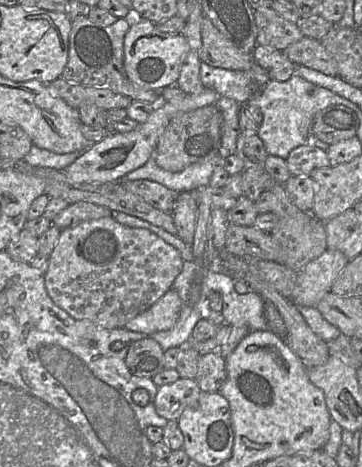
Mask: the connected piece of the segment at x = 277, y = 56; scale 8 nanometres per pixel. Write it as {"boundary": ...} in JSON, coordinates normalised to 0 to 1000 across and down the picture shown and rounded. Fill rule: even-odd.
{"boundary":[[[710,94],[696,118],[702,131],[740,154],[749,171],[793,173],[815,158],[818,139],[773,107]]]}

